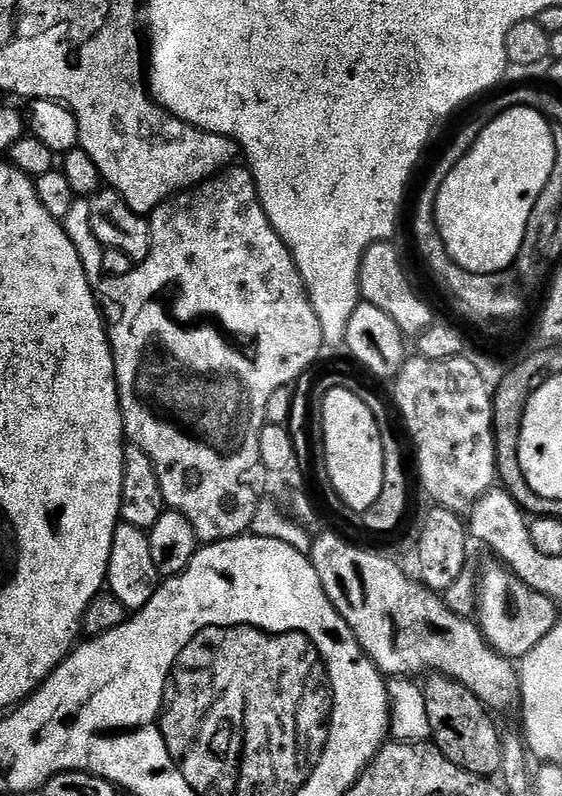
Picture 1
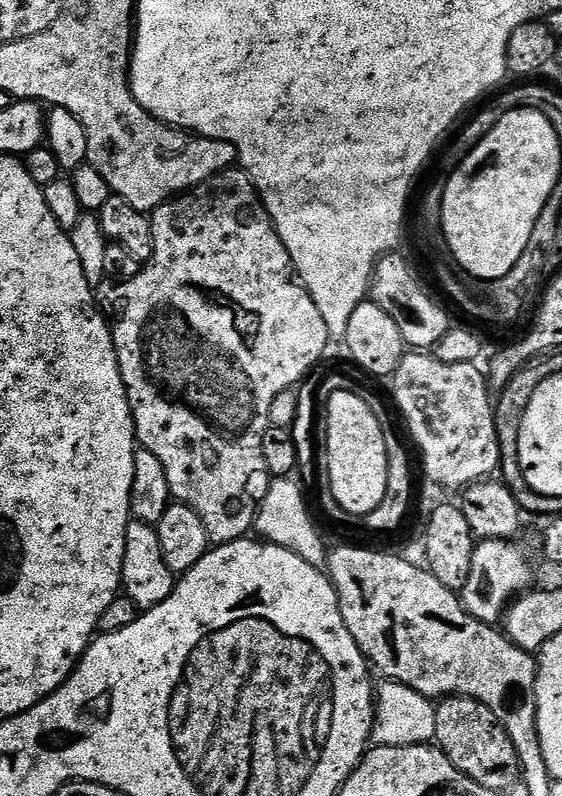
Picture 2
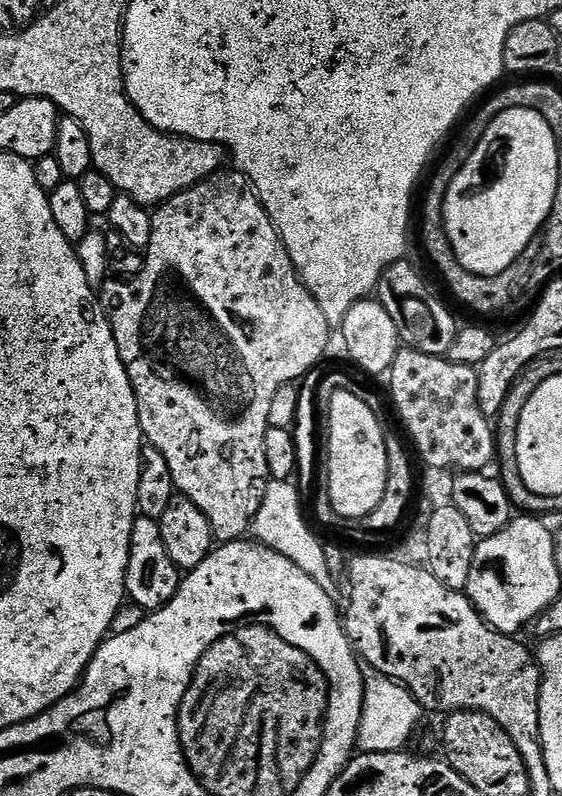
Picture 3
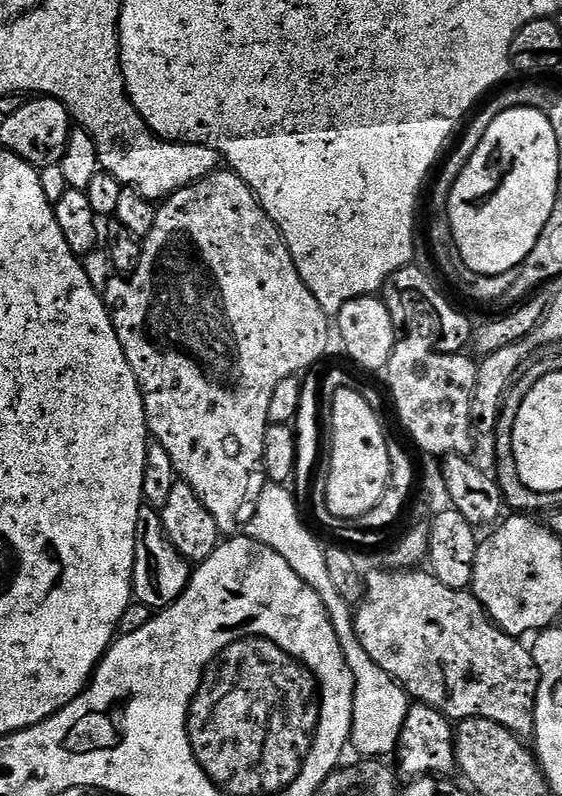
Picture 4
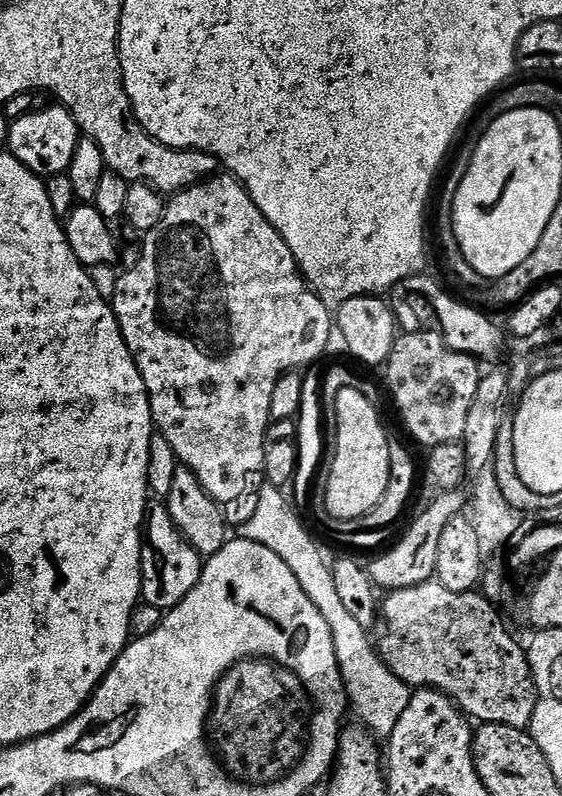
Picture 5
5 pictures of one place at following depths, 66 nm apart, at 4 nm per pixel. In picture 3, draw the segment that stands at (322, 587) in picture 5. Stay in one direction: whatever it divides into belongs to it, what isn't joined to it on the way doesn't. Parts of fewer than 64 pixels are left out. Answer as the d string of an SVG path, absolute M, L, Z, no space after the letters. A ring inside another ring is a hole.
M269 479L267 481L259 497L250 532L259 543L266 545L267 548L273 548L278 554L290 558L290 562L306 570L306 574L310 574L310 578L314 578L318 586L327 589L333 587L334 573L328 569L328 559L324 553L325 545L314 531L306 515L304 502L300 499L300 489L292 480ZM364 668L364 701L360 725L356 735L356 748L360 752L402 752L409 747L412 735L420 724L420 703L403 684L397 684L374 668Z

